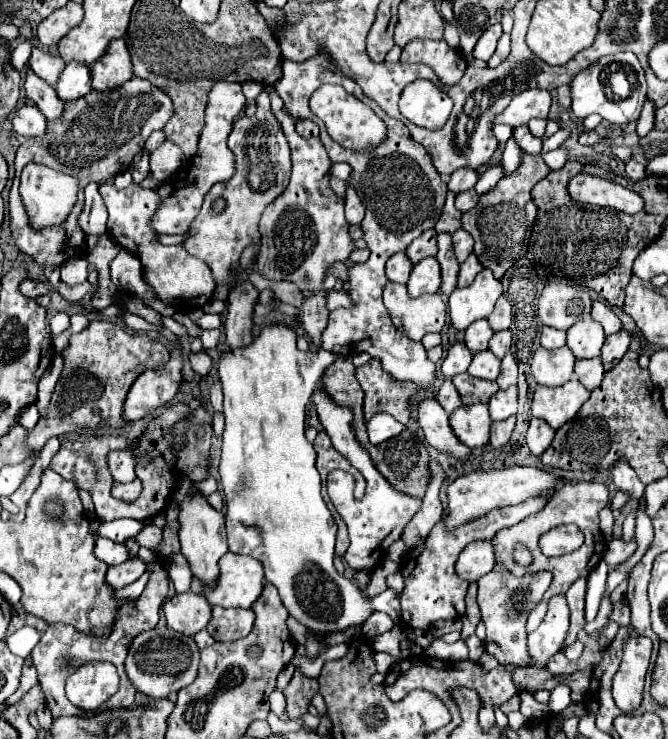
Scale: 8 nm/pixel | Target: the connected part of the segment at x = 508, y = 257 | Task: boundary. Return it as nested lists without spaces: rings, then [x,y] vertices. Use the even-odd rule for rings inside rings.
[[[523,153],[523,161],[517,171],[503,177],[489,193],[479,197],[479,205],[473,211],[463,213],[463,229],[475,239],[475,255],[487,269],[493,271],[495,279],[501,279],[505,271],[513,265],[515,253],[527,245],[531,235],[531,225],[537,217],[537,207],[531,199],[531,189],[549,173],[547,163],[541,155]]]

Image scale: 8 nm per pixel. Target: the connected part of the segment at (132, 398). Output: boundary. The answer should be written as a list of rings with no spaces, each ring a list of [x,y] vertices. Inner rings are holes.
[[[173,347],[169,363],[165,367],[145,371],[137,377],[133,387],[127,393],[123,415],[127,421],[137,421],[165,403],[169,403],[181,387],[181,367],[183,367],[183,351],[181,347]]]

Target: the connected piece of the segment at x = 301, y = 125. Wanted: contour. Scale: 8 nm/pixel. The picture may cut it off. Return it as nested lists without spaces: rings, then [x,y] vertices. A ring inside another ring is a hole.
[[[309,120],[297,122],[296,130],[303,137],[319,136],[319,127]]]

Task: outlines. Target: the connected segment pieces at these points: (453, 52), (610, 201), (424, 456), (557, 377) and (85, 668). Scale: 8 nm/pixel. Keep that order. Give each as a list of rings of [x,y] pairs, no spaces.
[[[417,39],[409,43],[403,49],[401,61],[407,63],[425,63],[429,65],[445,85],[457,83],[457,79],[463,75],[467,61],[459,53],[459,49],[451,49],[447,41],[429,41],[429,39]]]
[[[579,173],[571,179],[569,193],[575,201],[599,207],[613,207],[621,213],[631,213],[631,215],[641,211],[643,207],[643,199],[635,191],[587,173]]]
[[[403,429],[399,435],[383,441],[381,445],[365,445],[371,453],[373,465],[385,475],[385,479],[389,479],[389,483],[393,483],[393,487],[397,487],[399,491],[405,491],[407,495],[417,495],[423,497],[429,485],[429,453],[425,447],[425,437],[421,433],[411,433],[409,429]]]
[[[559,347],[557,351],[549,349],[537,349],[531,361],[531,371],[537,379],[539,385],[545,387],[559,387],[567,383],[573,375],[573,365],[575,365],[575,355],[565,347]]]
[[[85,663],[67,677],[67,699],[85,711],[95,711],[119,689],[119,675],[111,663]]]

